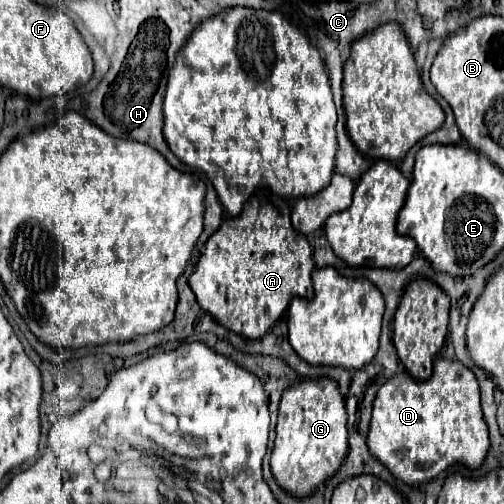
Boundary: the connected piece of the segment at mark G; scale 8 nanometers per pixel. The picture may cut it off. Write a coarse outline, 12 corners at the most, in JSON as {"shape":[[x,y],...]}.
{"shape":[[320,377],[280,399],[270,467],[304,497],[348,455],[344,397]]}

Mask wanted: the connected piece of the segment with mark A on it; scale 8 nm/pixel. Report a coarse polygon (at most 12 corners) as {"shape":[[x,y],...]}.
{"shape":[[258,191],[208,239],[188,283],[260,339],[312,297],[312,247]]}

